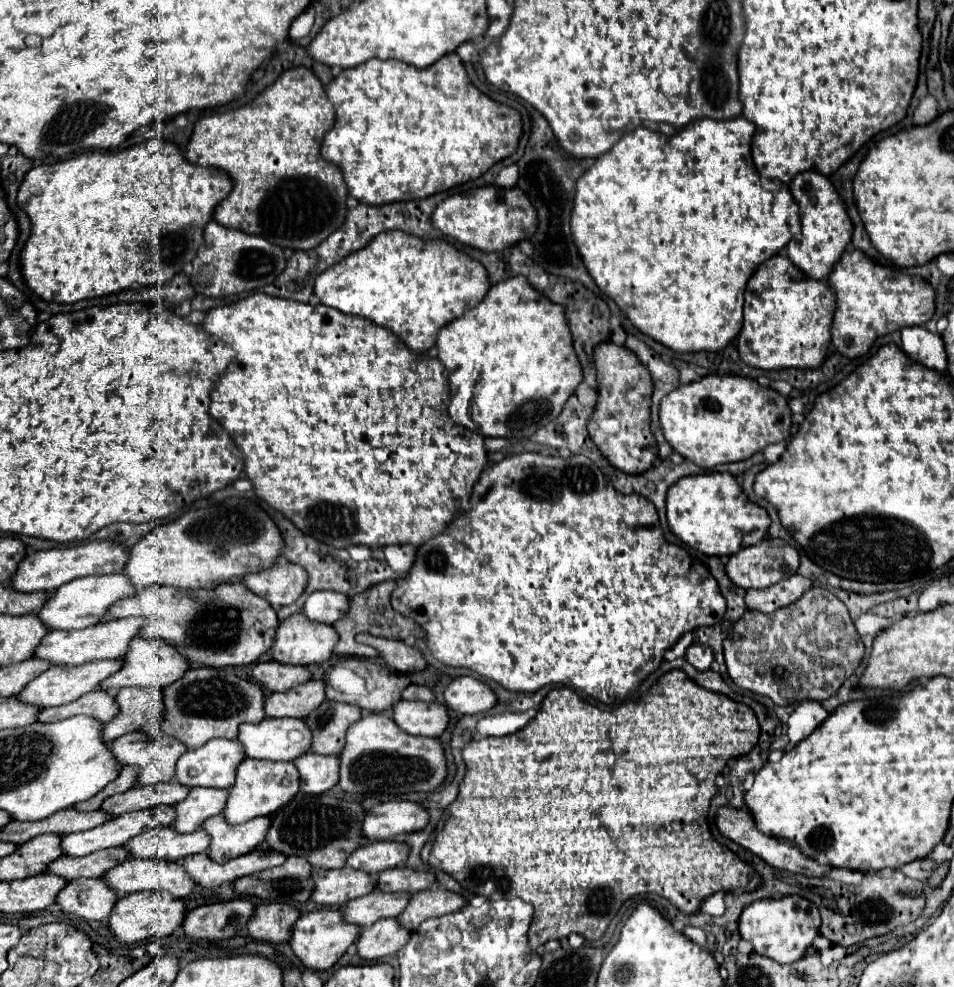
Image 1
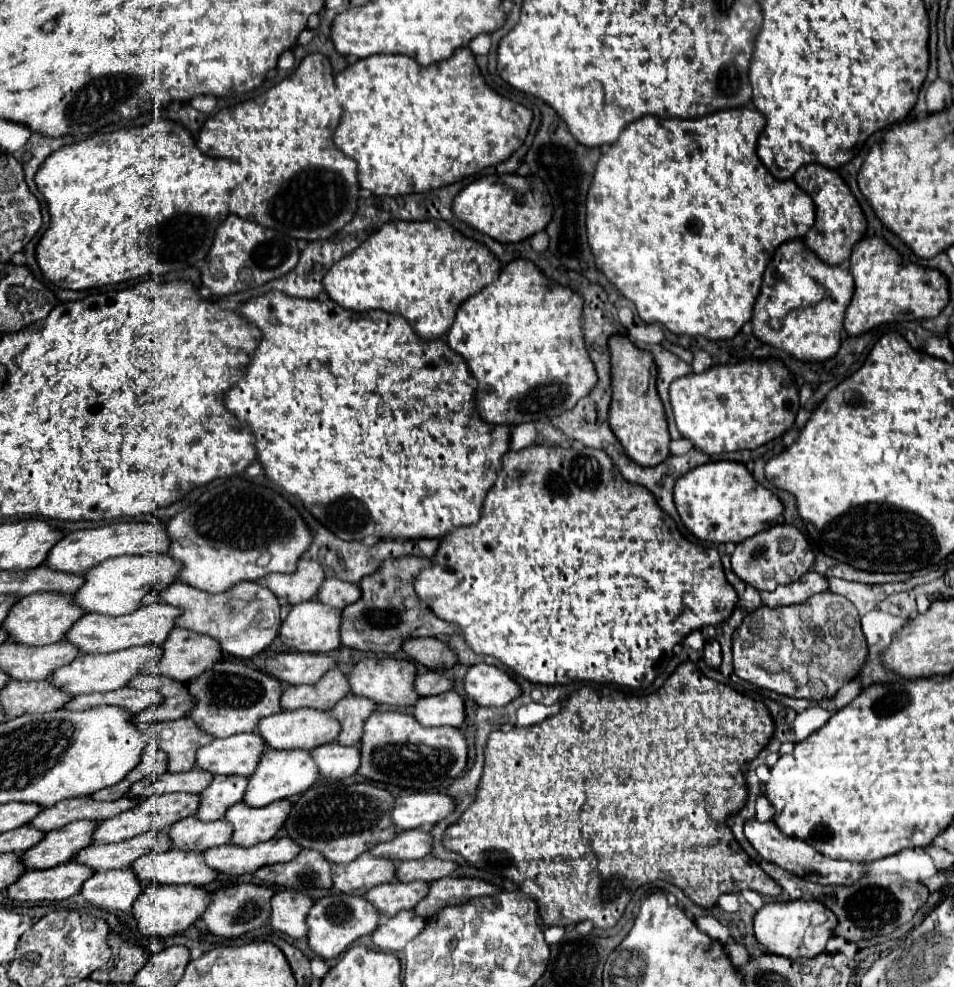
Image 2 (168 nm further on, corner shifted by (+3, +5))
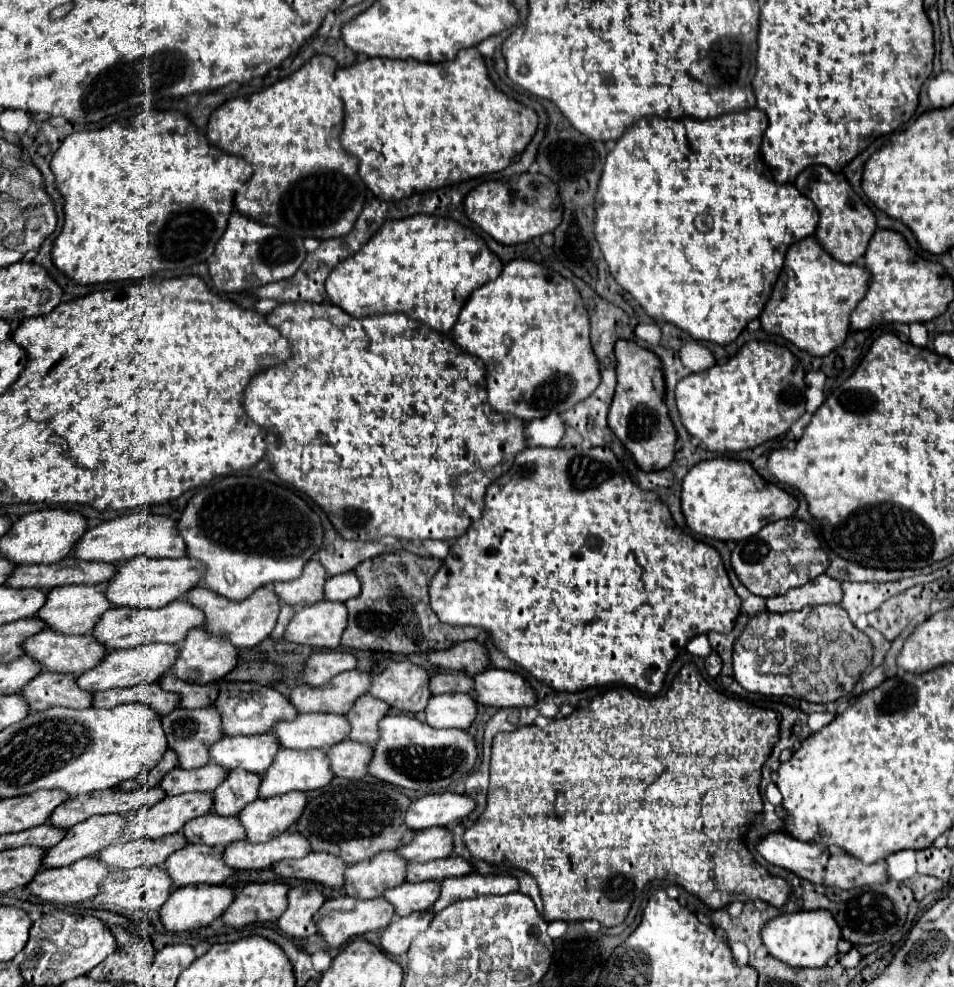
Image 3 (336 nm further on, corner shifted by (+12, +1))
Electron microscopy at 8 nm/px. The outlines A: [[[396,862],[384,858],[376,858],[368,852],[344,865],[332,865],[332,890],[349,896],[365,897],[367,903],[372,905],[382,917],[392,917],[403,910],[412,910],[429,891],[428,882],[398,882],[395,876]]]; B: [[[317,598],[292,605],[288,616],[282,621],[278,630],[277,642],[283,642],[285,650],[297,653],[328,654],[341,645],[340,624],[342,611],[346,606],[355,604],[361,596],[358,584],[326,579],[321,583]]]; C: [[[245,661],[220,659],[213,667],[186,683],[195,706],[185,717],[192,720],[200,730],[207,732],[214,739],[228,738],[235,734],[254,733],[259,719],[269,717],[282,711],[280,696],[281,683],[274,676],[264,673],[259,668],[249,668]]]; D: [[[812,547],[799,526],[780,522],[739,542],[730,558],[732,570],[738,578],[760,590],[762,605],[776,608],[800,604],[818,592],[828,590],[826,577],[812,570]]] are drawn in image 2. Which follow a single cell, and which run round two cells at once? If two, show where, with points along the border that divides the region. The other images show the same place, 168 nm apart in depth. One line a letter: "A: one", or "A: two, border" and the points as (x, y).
A: two, border (395, 881), (374, 885), (365, 896)
B: two, border (317, 600), (330, 605), (342, 610)
C: one
D: two, border (811, 569), (795, 581), (779, 584), (771, 590), (760, 591)

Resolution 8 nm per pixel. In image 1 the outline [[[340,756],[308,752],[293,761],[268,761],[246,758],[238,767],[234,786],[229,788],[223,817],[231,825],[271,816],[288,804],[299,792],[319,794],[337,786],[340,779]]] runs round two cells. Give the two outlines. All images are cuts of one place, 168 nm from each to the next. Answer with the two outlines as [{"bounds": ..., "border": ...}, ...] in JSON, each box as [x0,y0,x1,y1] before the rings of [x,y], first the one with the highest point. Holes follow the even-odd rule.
[{"bounds":[294,752,340,794],"border":[[[308,752],[294,760],[300,772],[300,790],[319,794],[337,786],[340,779],[340,756]]]},{"bounds":[223,758,301,825],"border":[[[246,758],[238,767],[234,786],[229,788],[228,801],[223,817],[231,825],[255,820],[255,817],[271,816],[296,797],[301,777],[293,761],[268,761]]]}]

